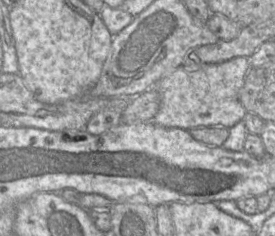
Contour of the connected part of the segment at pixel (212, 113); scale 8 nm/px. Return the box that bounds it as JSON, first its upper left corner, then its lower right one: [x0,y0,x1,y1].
[152,57,250,130]

